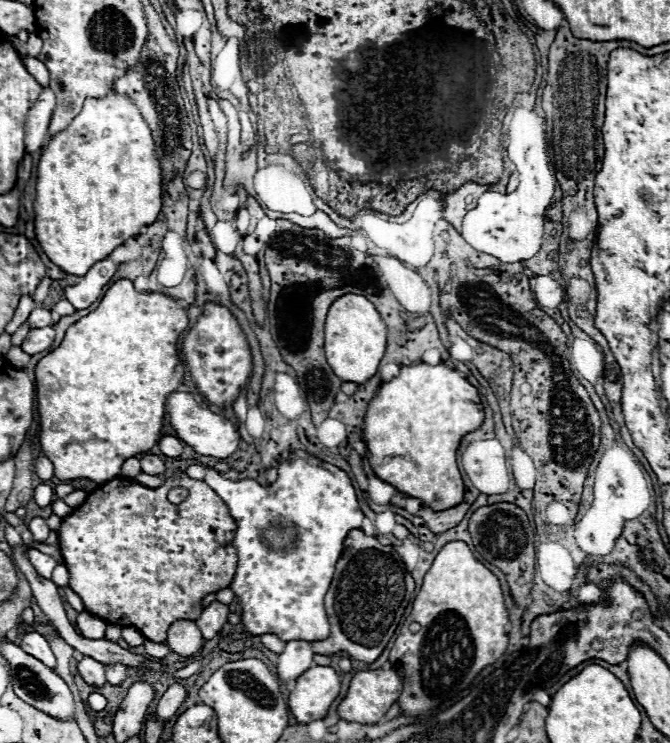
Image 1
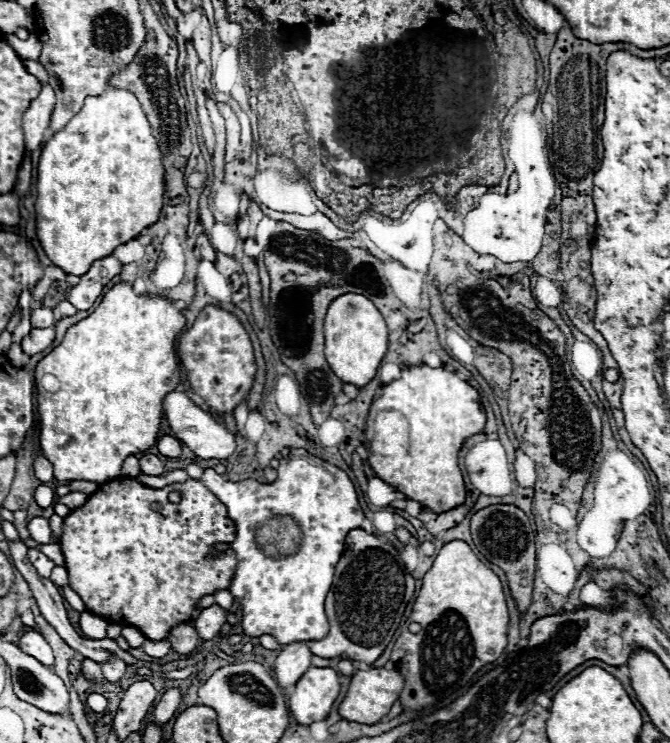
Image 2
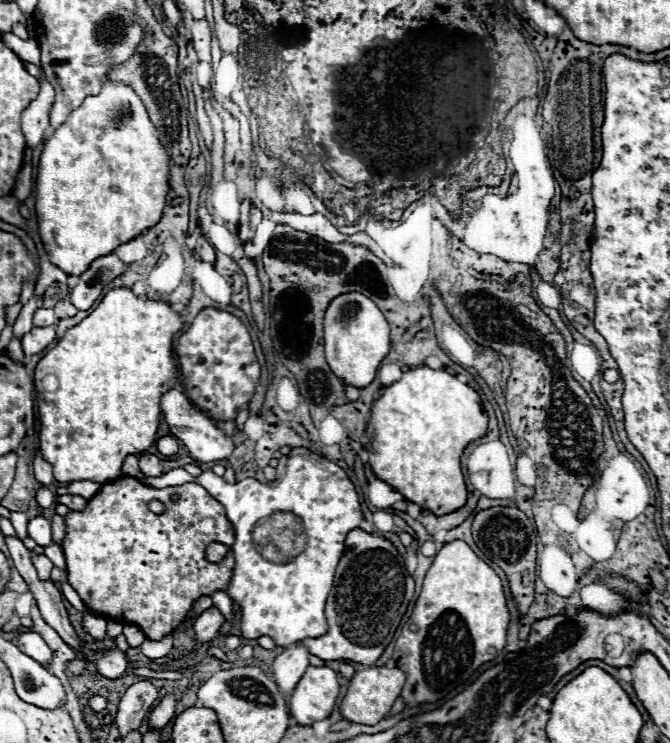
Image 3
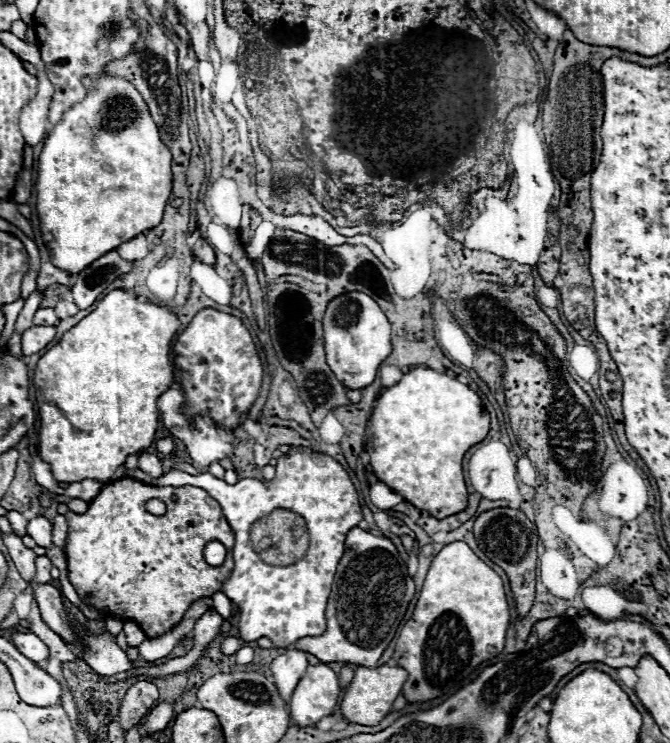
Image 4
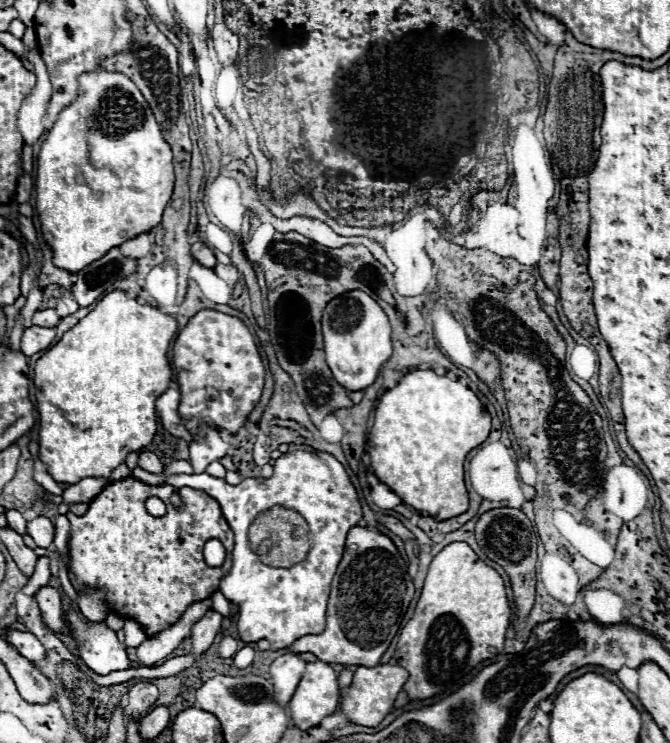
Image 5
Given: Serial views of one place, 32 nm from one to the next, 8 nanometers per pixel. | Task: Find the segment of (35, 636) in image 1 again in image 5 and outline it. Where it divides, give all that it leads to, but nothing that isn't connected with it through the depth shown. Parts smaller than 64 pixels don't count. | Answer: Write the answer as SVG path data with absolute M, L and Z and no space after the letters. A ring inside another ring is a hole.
M8 630L6 640L18 648L18 652L22 656L26 656L32 662L40 662L42 658L46 658L46 648L42 646L42 642L38 642L38 638L34 638L34 634L30 632L20 632L20 630Z

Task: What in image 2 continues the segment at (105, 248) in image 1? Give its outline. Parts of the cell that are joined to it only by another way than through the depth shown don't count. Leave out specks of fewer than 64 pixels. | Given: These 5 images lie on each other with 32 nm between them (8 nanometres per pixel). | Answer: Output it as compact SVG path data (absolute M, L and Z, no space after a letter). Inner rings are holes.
M108 86L106 92L102 96L88 96L82 110L68 122L66 128L62 128L60 132L56 132L42 148L42 156L38 162L38 182L36 182L36 234L38 240L46 252L46 256L62 270L66 270L66 274L74 274L74 276L82 276L86 274L86 270L98 260L98 258L106 258L112 254L114 248L118 248L120 244L136 238L142 228L152 226L154 222L158 222L160 210L162 210L162 198L164 198L164 164L162 164L162 154L158 148L156 138L152 136L152 128L138 104L138 100L134 98L134 94L130 94L128 90L118 90L114 86Z

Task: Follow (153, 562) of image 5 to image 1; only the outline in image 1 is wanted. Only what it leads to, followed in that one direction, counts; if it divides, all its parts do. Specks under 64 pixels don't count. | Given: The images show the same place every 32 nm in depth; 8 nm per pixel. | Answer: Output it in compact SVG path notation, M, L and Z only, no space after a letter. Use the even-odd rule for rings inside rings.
M190 476L166 480L160 488L146 488L146 486L138 484L132 478L114 478L114 480L108 480L106 484L98 486L96 490L92 490L88 494L86 502L82 506L78 506L70 516L66 516L62 520L62 526L58 530L60 552L62 552L62 558L64 558L64 564L70 570L70 588L82 598L86 612L90 612L90 614L106 620L108 624L134 626L136 630L142 632L142 636L146 640L152 640L152 642L166 642L166 632L168 632L170 624L176 622L176 620L198 620L202 608L200 610L194 610L194 606L200 606L200 602L204 600L206 594L230 586L230 582L234 578L234 572L236 572L236 562L238 562L236 550L230 546L230 542L234 540L234 536L236 536L236 522L234 522L234 518L230 518L228 506L222 502L222 498L218 498L218 494L214 494L214 490L210 490L210 486L206 486L206 482L194 480ZM174 486L188 488L188 498L182 504L172 504L166 498L168 490L174 488Z

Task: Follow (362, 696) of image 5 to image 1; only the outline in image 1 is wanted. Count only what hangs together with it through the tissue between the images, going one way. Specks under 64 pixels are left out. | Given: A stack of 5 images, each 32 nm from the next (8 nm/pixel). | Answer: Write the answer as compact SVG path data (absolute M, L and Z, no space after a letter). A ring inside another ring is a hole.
M360 670L338 706L338 716L346 722L374 724L398 700L400 692L402 680L394 670Z

